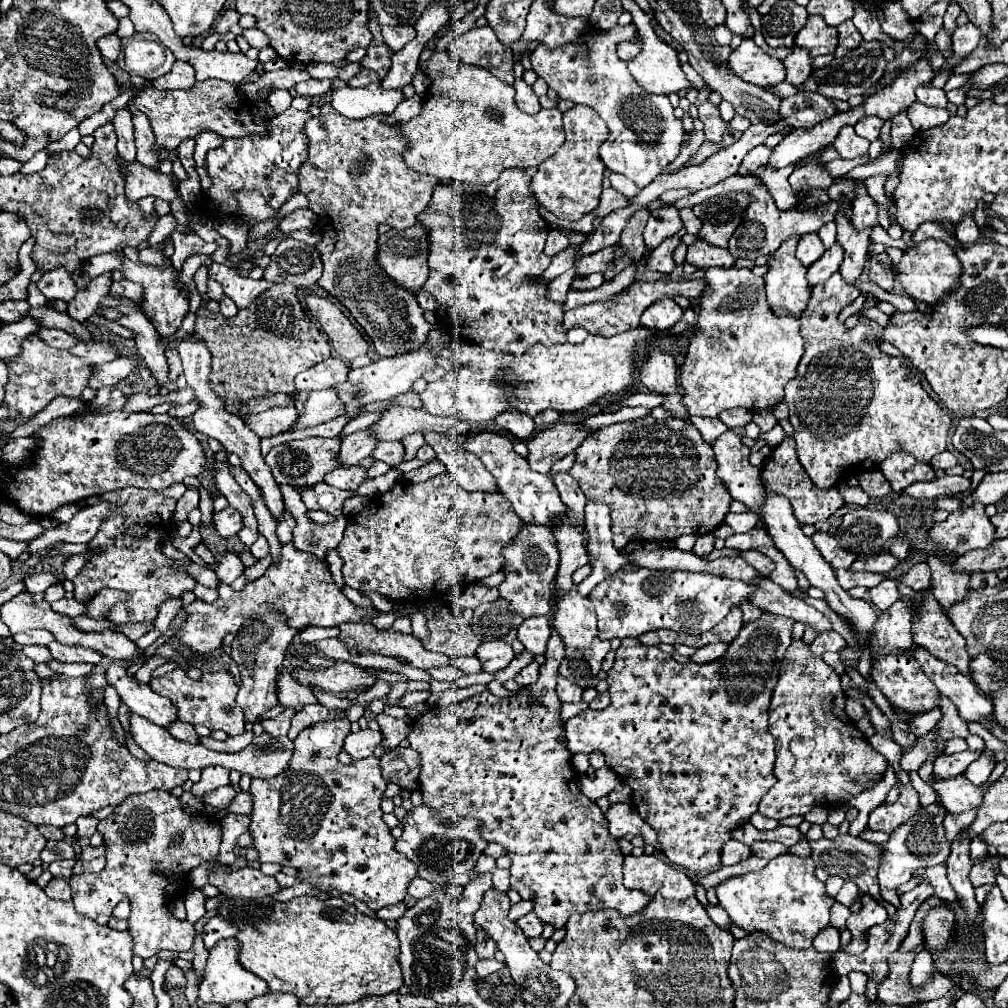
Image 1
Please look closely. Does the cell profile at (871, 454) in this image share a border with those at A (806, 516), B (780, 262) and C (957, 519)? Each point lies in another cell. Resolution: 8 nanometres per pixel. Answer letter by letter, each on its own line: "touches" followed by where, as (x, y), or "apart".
A: touches (806, 471)
B: touches (807, 303)
C: apart

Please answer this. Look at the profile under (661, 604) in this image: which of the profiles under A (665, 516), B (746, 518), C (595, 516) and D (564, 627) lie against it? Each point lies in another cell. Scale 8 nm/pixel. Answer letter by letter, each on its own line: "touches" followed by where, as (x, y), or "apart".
A: apart
B: apart
C: touches (608, 577)
D: touches (597, 622)

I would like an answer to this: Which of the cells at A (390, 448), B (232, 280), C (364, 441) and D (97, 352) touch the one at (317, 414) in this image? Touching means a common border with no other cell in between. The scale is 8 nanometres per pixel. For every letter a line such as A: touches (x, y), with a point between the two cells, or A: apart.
A: apart
B: apart
C: apart
D: apart

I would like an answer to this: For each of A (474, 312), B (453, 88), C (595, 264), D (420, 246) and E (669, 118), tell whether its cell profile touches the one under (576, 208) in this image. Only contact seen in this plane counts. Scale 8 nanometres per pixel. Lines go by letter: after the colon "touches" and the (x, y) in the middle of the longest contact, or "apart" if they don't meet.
A: touches (531, 192)
B: touches (561, 145)
C: apart
D: apart
E: touches (606, 127)

